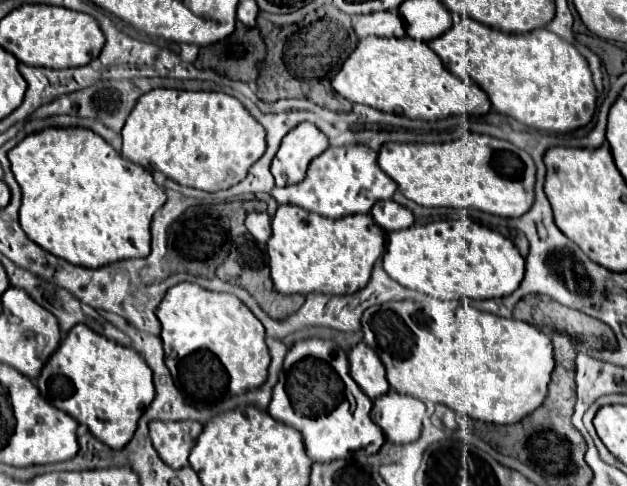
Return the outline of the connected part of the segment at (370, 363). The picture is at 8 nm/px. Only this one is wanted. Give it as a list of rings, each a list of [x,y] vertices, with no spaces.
[[[358,342],[350,350],[348,360],[350,360],[352,378],[356,380],[356,384],[362,388],[362,392],[370,400],[376,400],[388,392],[388,380],[386,380],[384,364],[372,348],[368,348],[364,342]]]

